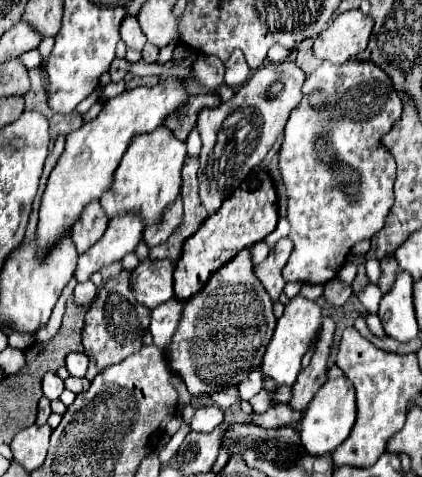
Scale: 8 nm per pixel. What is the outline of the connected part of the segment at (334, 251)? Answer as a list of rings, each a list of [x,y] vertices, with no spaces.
[[[347,60],[345,64],[329,64],[323,62],[303,84],[303,100],[299,102],[297,108],[293,108],[287,126],[285,126],[285,138],[279,150],[279,172],[281,172],[281,180],[285,184],[287,190],[287,220],[291,224],[289,230],[289,238],[293,242],[293,256],[287,260],[285,268],[283,268],[283,278],[285,282],[303,282],[303,284],[325,284],[329,280],[333,280],[337,276],[337,270],[345,264],[349,250],[355,246],[355,242],[371,238],[375,232],[381,230],[385,216],[389,212],[389,208],[393,206],[393,182],[395,182],[395,158],[393,154],[383,146],[383,136],[387,132],[391,132],[391,128],[395,128],[395,124],[401,120],[401,110],[403,110],[403,102],[397,94],[397,90],[393,88],[391,78],[373,62],[357,62],[357,60]]]

